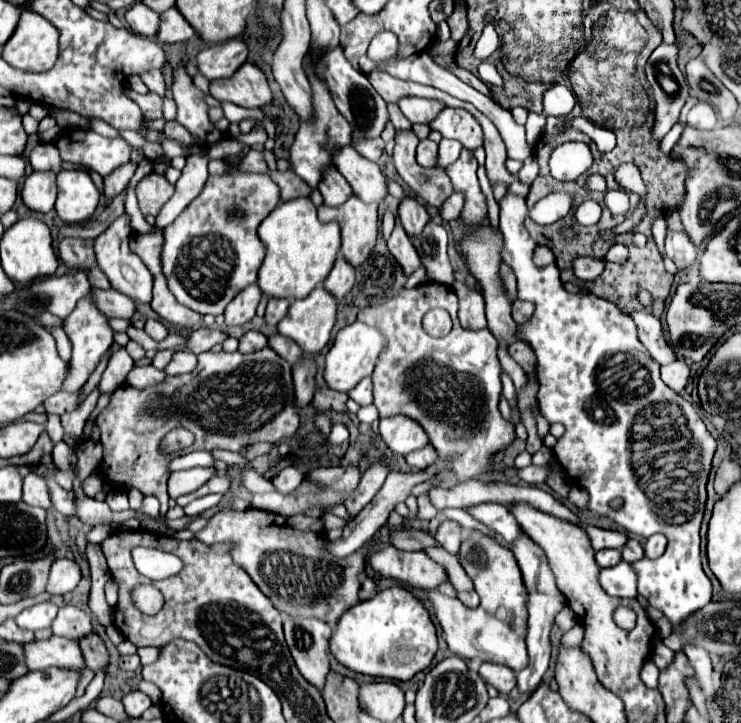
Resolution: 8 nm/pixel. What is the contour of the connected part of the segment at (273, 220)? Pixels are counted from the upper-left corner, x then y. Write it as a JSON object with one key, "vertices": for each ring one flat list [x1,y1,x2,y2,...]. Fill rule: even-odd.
{"vertices":[[299,197,293,201,285,201,279,203,269,215,267,219,259,225,259,239,265,245,265,261,259,269,259,287,267,297,287,297,287,299,301,299,307,297,319,283,325,281,325,277,329,275,337,255,339,255,339,245,341,245,341,231,337,221,329,221,329,223,321,223,317,219,317,207,311,203,309,197]]}

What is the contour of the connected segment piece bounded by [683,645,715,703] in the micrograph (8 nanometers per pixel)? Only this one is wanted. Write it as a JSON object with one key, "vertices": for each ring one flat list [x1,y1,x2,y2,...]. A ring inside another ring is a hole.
{"vertices":[[685,645,685,655,689,659,689,665,695,669,695,679,703,691,703,695,707,697,705,701,711,703,715,697,715,689,713,689,713,683,711,683,711,659,709,659,709,653,697,645]]}

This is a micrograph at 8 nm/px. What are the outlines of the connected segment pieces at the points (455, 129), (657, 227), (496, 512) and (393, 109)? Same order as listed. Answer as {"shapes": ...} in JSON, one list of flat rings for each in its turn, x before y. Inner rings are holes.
{"shapes":[[[445,107,431,123,433,131,439,131,447,139,461,141,465,149,473,151,483,145,483,131,471,113,465,109,449,109]],[[657,213,655,215,655,219,653,219,653,227,651,227,651,231,653,231,653,237,655,237,655,243,657,243,657,247,661,249,661,253,663,253,663,241,665,241,665,227,667,227,667,223,665,223,665,215,661,213]],[[481,503,481,505,475,505,467,511,477,521,485,523,489,529,493,529,497,535,501,535,505,543,513,543,513,541,517,541,517,537,523,535,521,527,517,525,513,515,509,513,509,507,505,509,505,505,501,505,501,503]],[[389,103,387,107,389,107,389,115,391,115,391,123,393,123,395,131,405,131,405,129,411,129,409,119,401,115,401,111,399,111,399,107,397,107,395,103]]]}

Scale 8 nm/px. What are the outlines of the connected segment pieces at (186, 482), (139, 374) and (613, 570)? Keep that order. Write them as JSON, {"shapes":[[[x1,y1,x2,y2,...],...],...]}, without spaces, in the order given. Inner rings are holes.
{"shapes":[[[193,467,185,471,175,471,169,477,169,497,177,499,181,495,197,491,201,485,205,485,213,475,217,473,215,467]],[[153,365,147,367,133,367,127,375,127,385,137,387,137,389,145,389,151,385,159,385,167,379,165,371,157,371]],[[619,561,615,567,601,569,599,583,607,595,637,597,637,579,627,561]]]}

